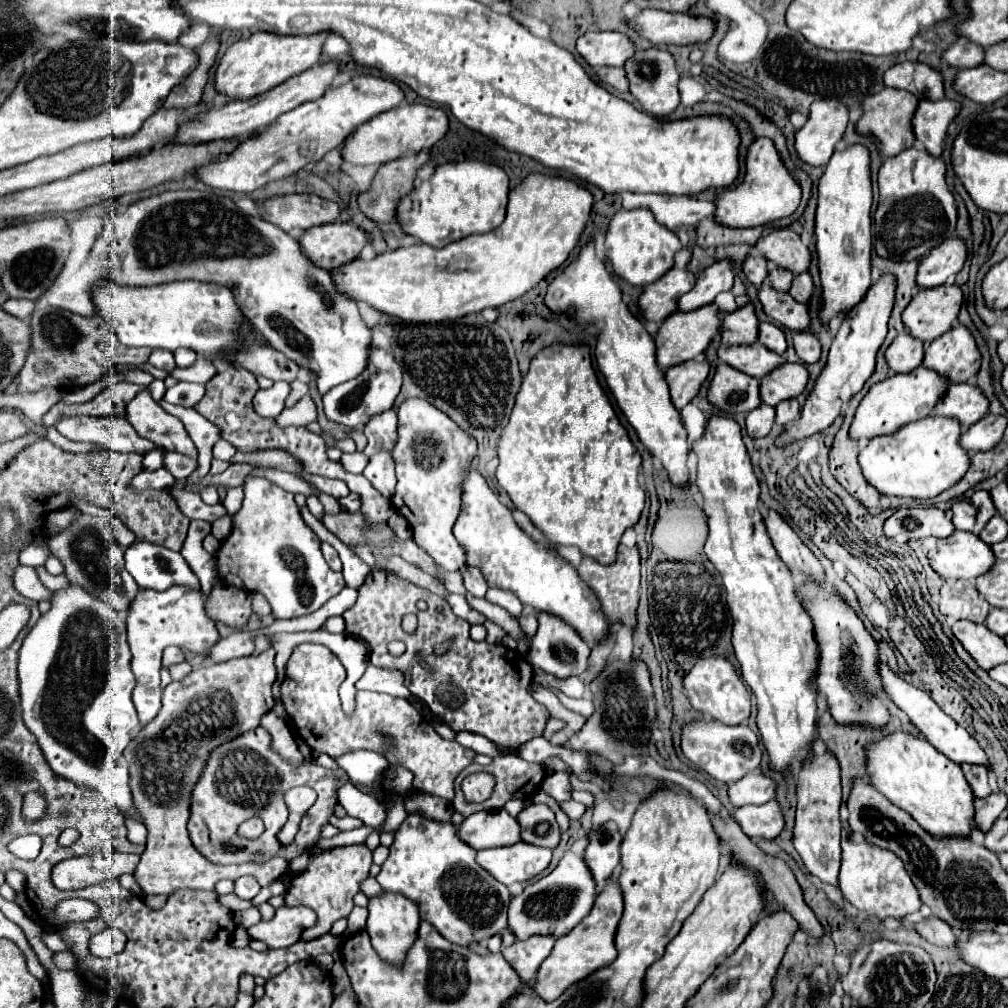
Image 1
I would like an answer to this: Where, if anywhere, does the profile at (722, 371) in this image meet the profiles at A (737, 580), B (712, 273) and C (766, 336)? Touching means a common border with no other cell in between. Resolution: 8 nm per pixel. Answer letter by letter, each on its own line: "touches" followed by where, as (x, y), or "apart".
A: touches (722, 414)
B: apart
C: apart

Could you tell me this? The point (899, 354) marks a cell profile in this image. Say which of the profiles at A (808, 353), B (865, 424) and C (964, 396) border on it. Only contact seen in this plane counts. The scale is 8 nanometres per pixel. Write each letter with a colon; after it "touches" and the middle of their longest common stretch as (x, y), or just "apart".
A: apart
B: touches (909, 371)
C: apart

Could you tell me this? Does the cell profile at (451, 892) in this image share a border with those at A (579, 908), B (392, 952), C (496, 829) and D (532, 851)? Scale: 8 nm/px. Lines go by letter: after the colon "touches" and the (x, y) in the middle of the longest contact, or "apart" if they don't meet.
A: touches (507, 911)
B: touches (408, 899)
C: touches (463, 841)
D: touches (489, 873)

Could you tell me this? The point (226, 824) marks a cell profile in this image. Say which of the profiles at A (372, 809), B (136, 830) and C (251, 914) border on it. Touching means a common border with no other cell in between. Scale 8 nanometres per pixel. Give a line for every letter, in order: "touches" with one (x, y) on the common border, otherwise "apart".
A: touches (339, 787)
B: apart
C: apart

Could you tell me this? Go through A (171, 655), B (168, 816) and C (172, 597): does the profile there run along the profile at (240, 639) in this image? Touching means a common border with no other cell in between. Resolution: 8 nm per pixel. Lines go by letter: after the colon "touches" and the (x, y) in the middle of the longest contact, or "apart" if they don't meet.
A: apart
B: touches (230, 659)
C: touches (213, 645)

